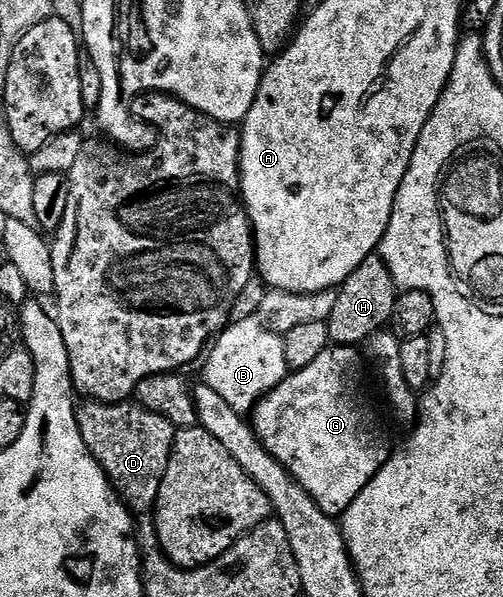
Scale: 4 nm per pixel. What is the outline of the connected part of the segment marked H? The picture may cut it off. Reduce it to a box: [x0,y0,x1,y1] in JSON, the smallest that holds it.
[327,254,401,346]

